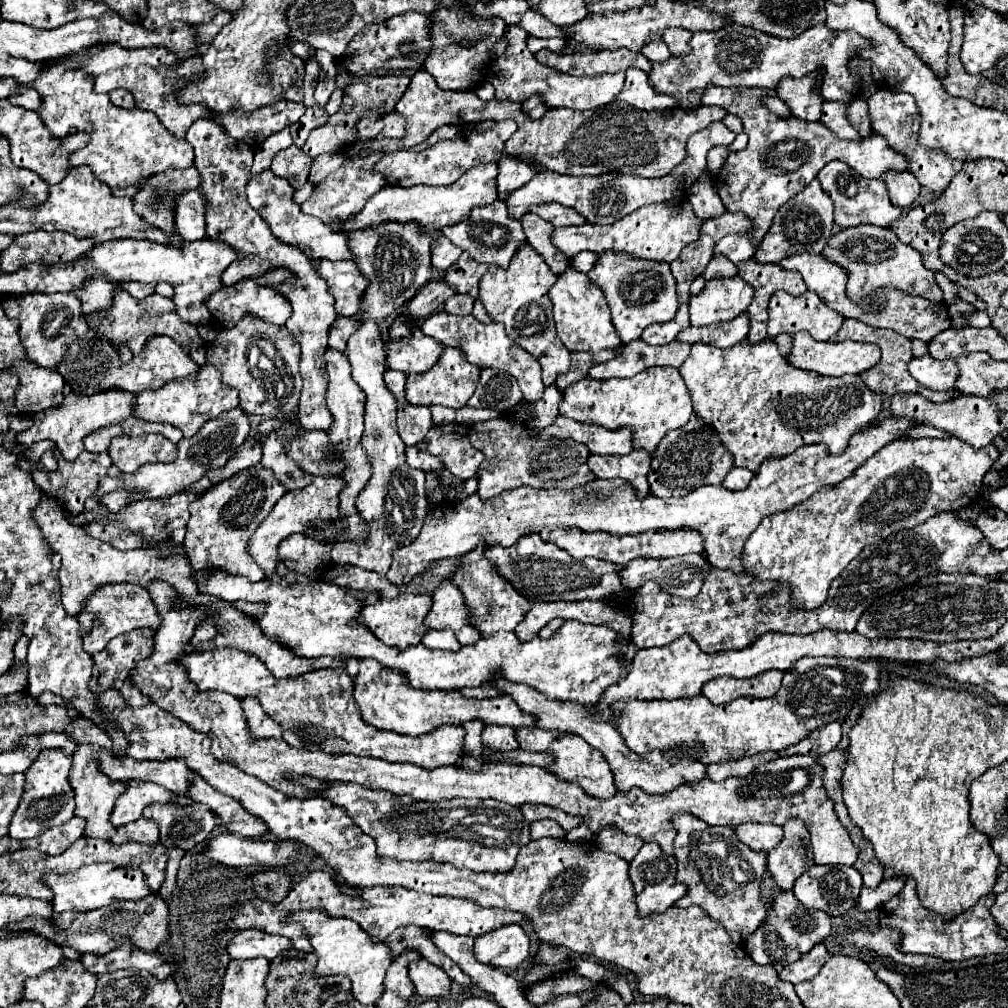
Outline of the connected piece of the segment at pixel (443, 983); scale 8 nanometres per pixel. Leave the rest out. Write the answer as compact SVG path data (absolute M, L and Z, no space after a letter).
M414 960L408 964L408 976L414 984L414 990L422 998L442 998L448 996L450 978L438 966L430 966L426 960Z

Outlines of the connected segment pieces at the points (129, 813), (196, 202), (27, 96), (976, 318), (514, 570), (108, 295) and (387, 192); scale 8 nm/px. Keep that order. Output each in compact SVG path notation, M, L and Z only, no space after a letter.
M132 780L126 784L126 792L118 798L110 820L114 826L134 822L142 816L142 810L154 802L170 804L178 802L178 796L174 796L174 792L166 792L166 788L158 788L156 784Z
M200 190L188 192L186 196L180 196L178 200L178 212L176 212L176 224L178 234L188 240L204 240L206 238L206 198Z
M28 86L16 88L16 92L10 94L8 100L10 100L14 106L22 106L22 108L26 108L26 110L36 110L36 108L40 108L40 104L42 104L38 92L34 92L34 88L28 88Z
M972 312L970 316L968 316L968 324L970 326L974 326L974 328L986 328L986 326L990 326L990 318L988 318L988 314L986 312Z
M528 534L518 544L512 544L510 548L494 546L486 550L486 558L494 560L498 570L506 580L514 584L522 596L526 596L530 602L554 602L554 600L602 600L608 596L618 596L628 592L622 588L618 580L618 568L610 562L586 558L586 560L574 560L566 550L542 542L538 534Z
M90 280L90 284L82 288L82 292L74 292L74 294L82 300L84 316L92 316L106 312L106 308L110 308L114 290L118 288L114 288L114 284L106 284L106 280Z
M482 164L474 166L456 180L448 188L438 188L438 186L412 186L412 188L402 188L402 186L386 186L378 194L374 194L366 206L352 214L348 220L340 224L342 232L354 232L354 230L364 230L364 228L374 228L384 222L414 222L426 228L428 232L438 232L444 226L456 224L458 220L464 220L472 208L476 206L486 206L498 200L496 192L496 176L498 176L498 166L496 164Z

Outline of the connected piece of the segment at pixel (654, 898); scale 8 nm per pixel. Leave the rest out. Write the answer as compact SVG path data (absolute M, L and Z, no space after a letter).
M644 844L640 848L640 852L634 856L634 860L630 862L630 868L628 868L628 878L634 886L634 902L638 906L640 916L664 912L670 906L674 906L674 902L678 898L682 898L686 894L686 886L678 884L674 880L674 876L676 876L676 858L674 856L666 856L658 848L658 844Z

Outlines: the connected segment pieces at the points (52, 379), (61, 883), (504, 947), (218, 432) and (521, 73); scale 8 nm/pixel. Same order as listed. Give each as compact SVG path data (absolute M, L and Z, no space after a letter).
M20 360L14 364L14 374L20 376L16 402L22 414L38 414L62 404L64 380L58 372L28 360Z
M90 864L84 866L76 872L68 872L68 874L50 874L46 876L46 884L48 888L54 892L54 912L66 912L66 910L74 910L74 912L90 912L96 908L104 908L108 904L112 904L114 900L140 900L148 894L152 894L152 890L148 888L144 874L140 870L132 870L132 868L122 868L116 864Z
M518 924L502 926L476 938L474 956L480 962L514 970L528 958L528 946L530 940Z
M232 408L228 412L222 412L216 420L210 420L206 422L200 432L192 438L182 438L178 442L178 458L170 464L142 464L136 472L132 474L120 474L118 478L110 478L106 476L102 482L100 482L100 488L96 492L94 498L90 498L86 502L86 516L90 516L90 512L98 512L102 506L100 506L100 498L104 496L104 492L112 492L112 490L122 490L122 488L138 488L138 496L134 496L132 502L136 500L144 500L144 498L166 498L166 496L172 496L176 492L180 492L182 488L198 482L208 470L212 468L222 468L228 458L234 454L234 450L246 442L246 438L250 436L250 420L248 416L242 412L242 408Z
M506 28L508 36L508 50L492 62L488 70L488 82L496 88L496 98L498 100L510 100L510 102L524 102L534 94L542 96L542 102L548 108L574 108L574 110L592 110L602 104L610 104L614 96L622 90L624 86L624 72L616 74L606 74L606 76L586 76L586 78L576 78L570 74L562 74L552 68L544 68L538 64L536 56L528 50L526 40L528 32L522 32L522 28Z

